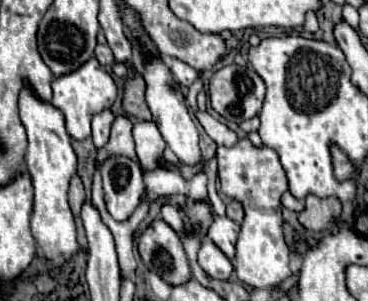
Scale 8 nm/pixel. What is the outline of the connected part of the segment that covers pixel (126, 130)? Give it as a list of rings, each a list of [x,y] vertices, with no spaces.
[[[118,116],[112,122],[110,140],[104,148],[96,150],[96,164],[102,166],[102,162],[110,156],[126,156],[134,162],[138,162],[136,150],[134,150],[134,138],[132,138],[132,122],[126,116]]]

